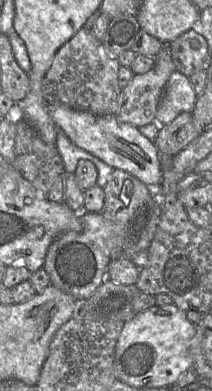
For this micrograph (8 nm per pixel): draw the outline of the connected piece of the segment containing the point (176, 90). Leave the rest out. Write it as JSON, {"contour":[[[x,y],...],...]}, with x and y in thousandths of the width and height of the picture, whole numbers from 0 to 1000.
{"contour":[[[825,182],[797,197],[741,276],[731,307],[750,322],[807,315],[868,286],[906,286],[925,238],[882,194]]]}

